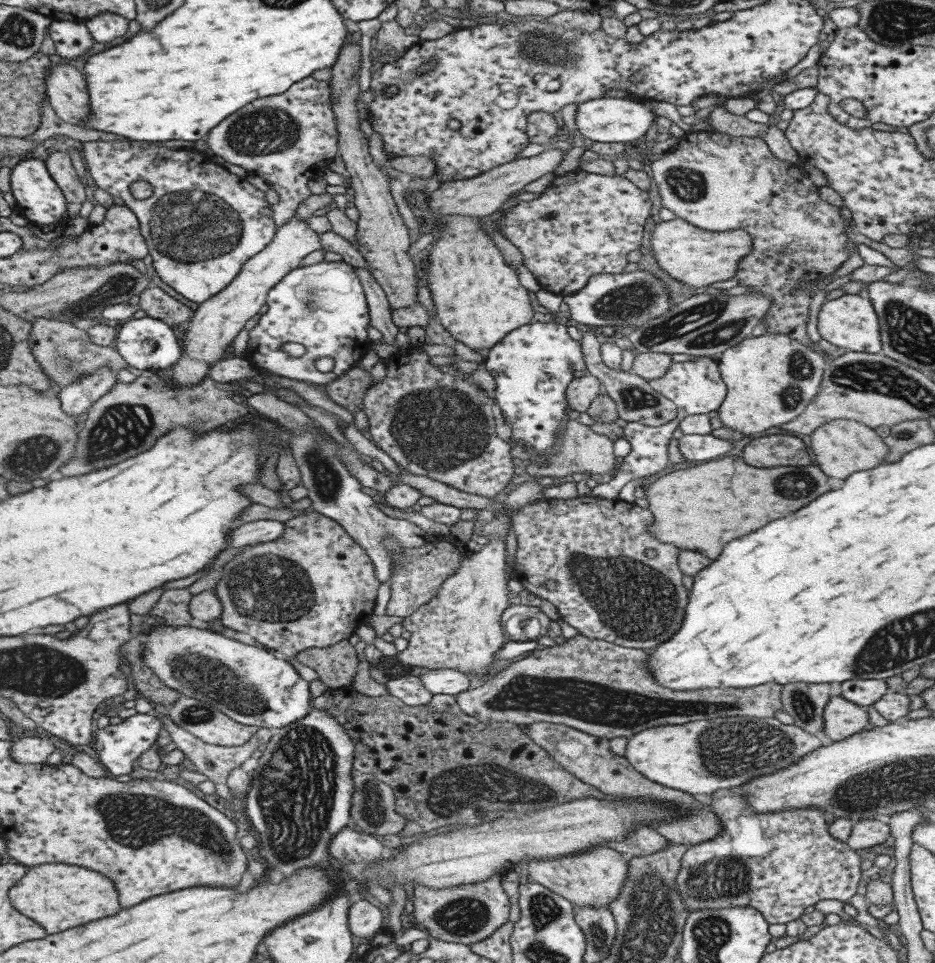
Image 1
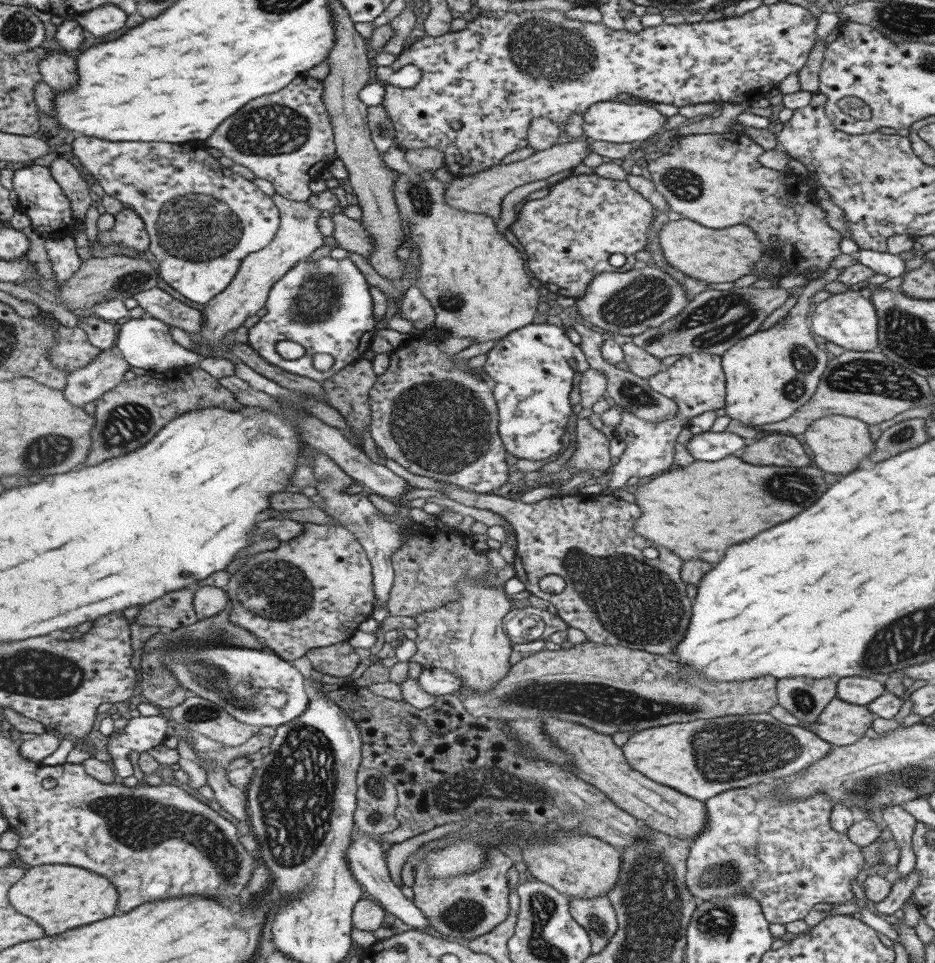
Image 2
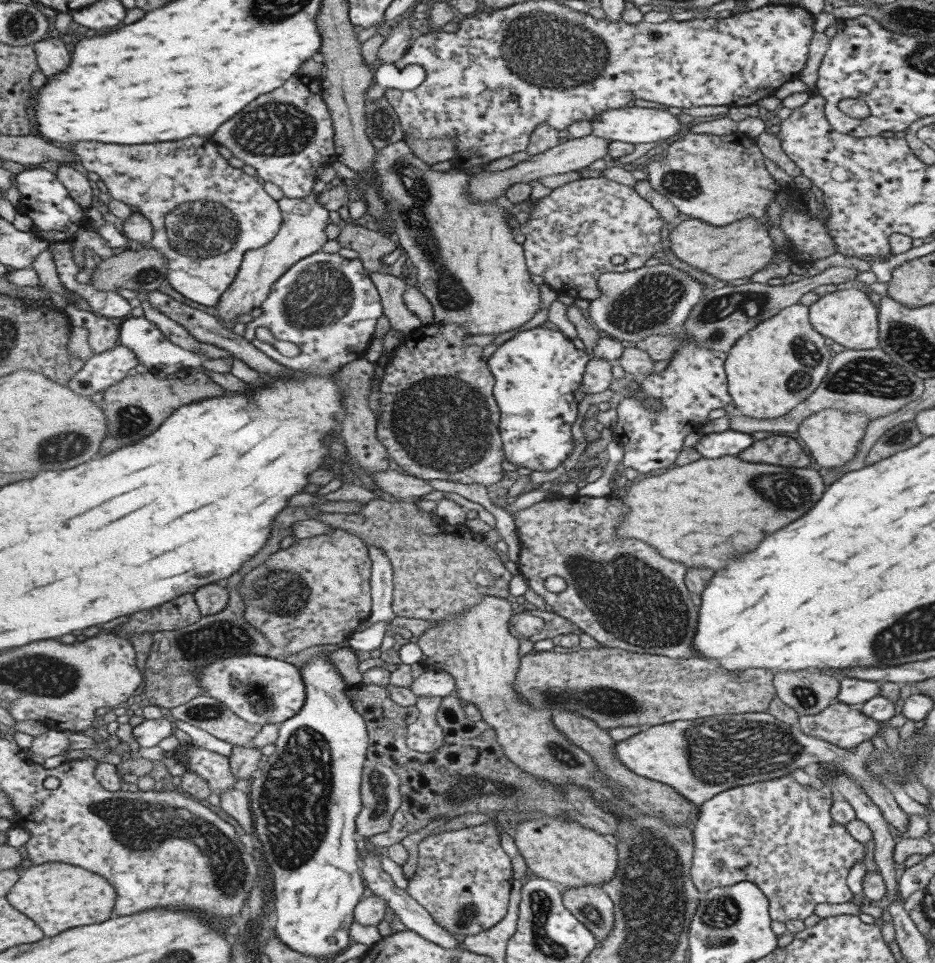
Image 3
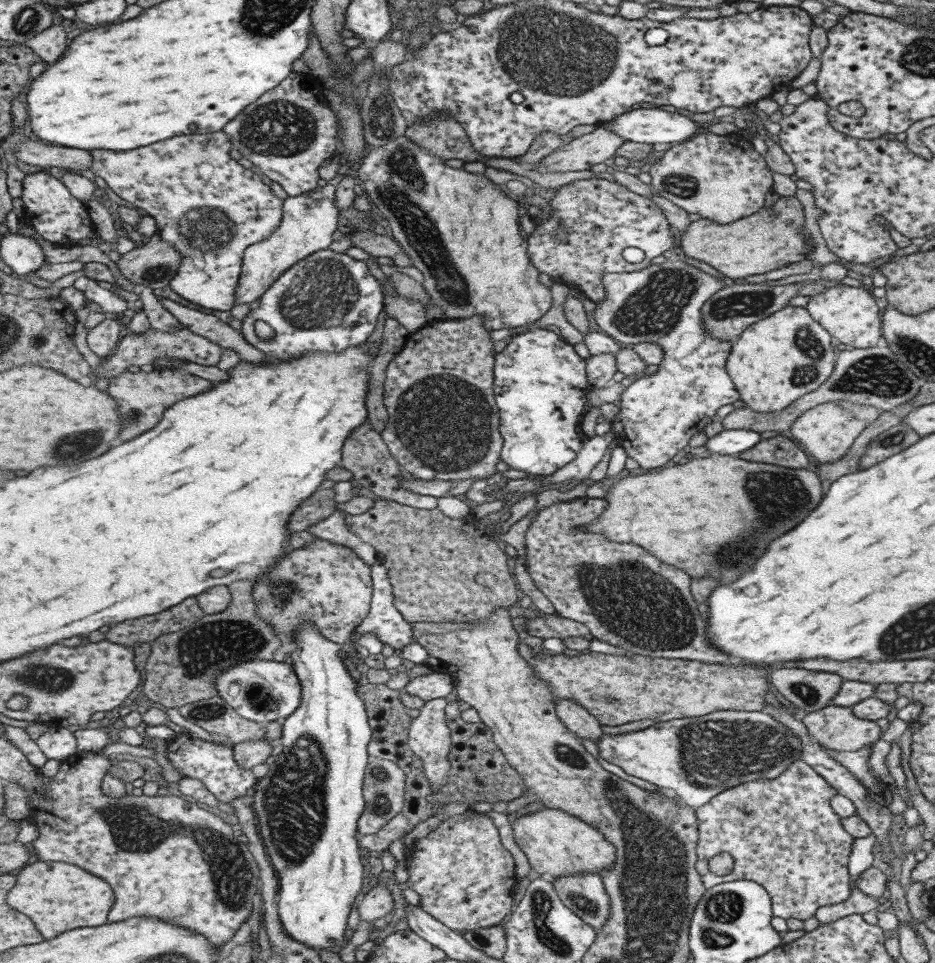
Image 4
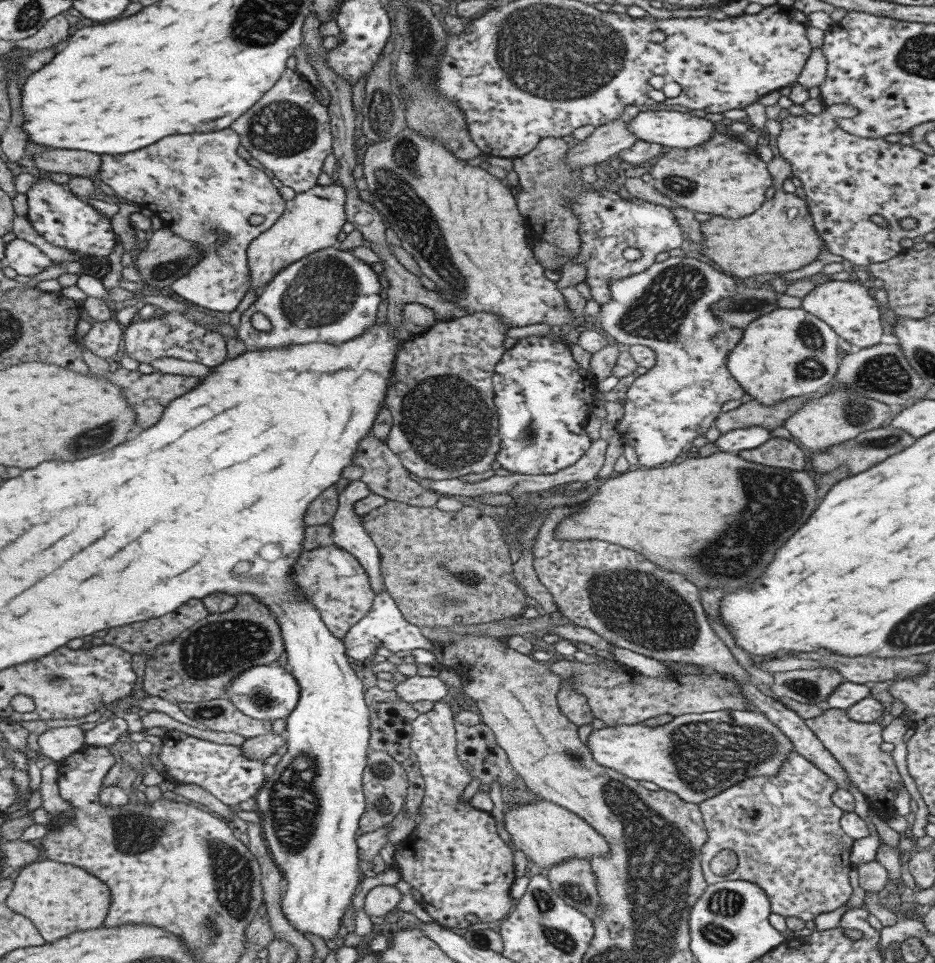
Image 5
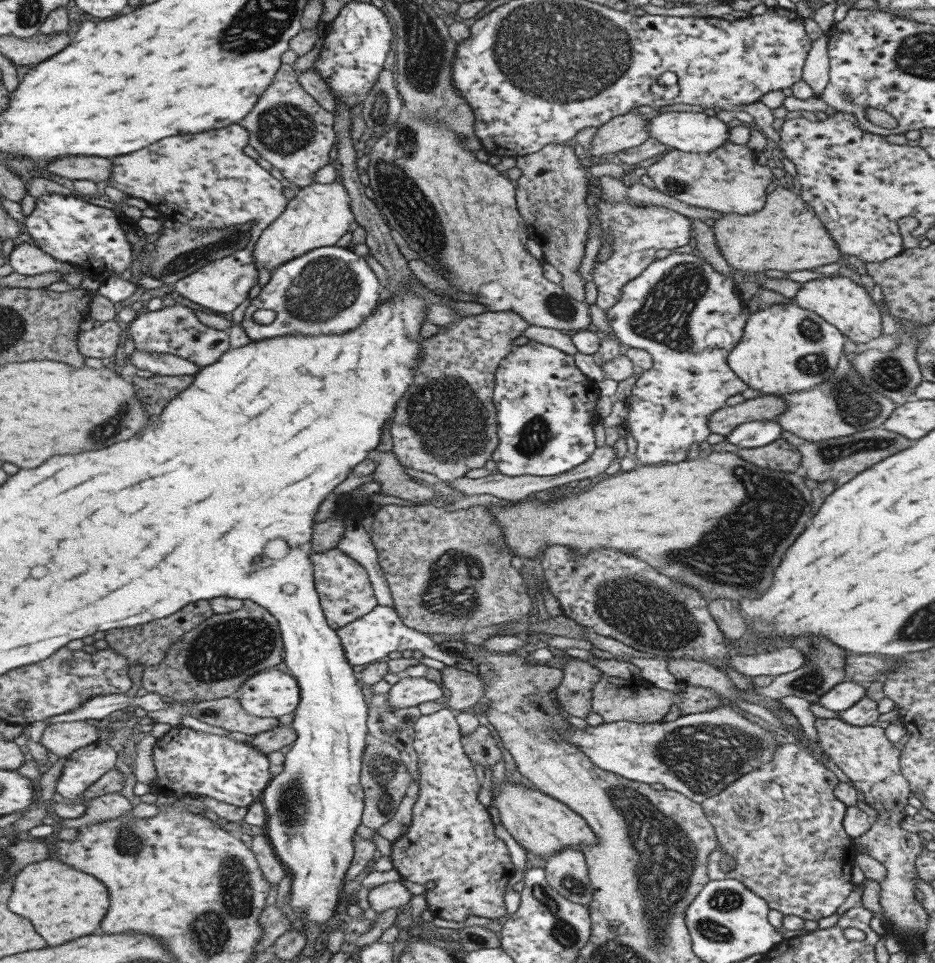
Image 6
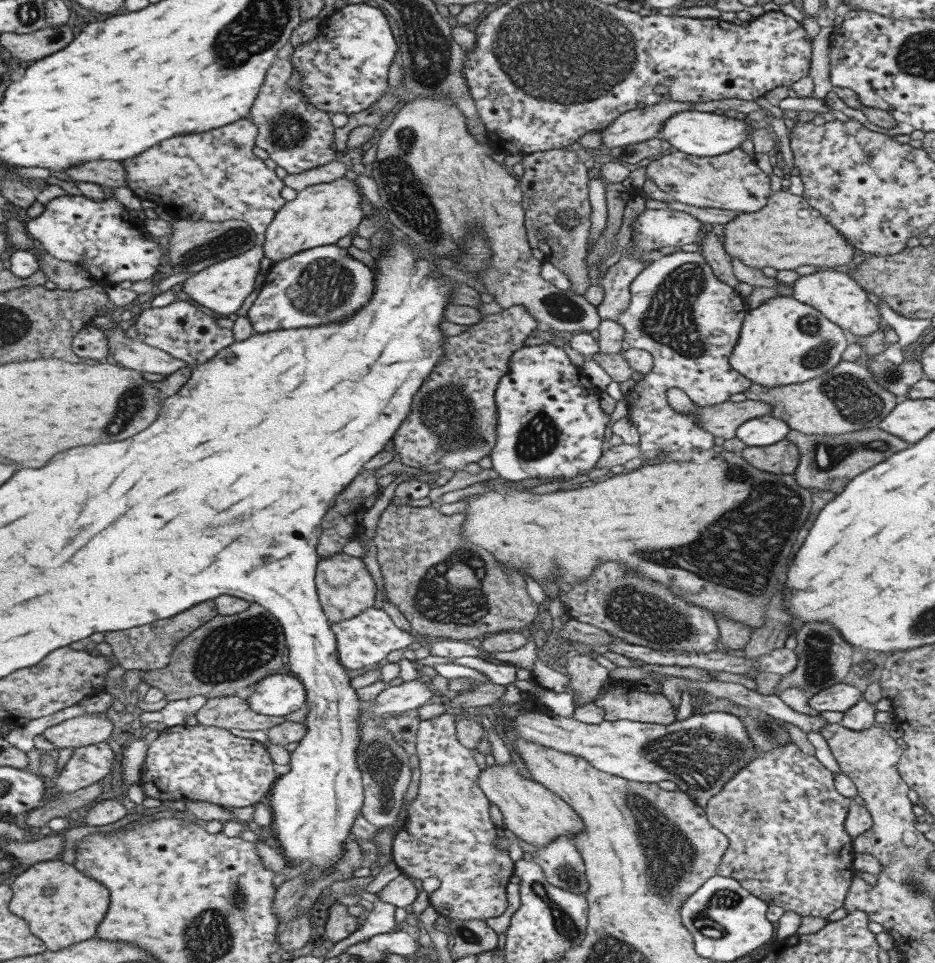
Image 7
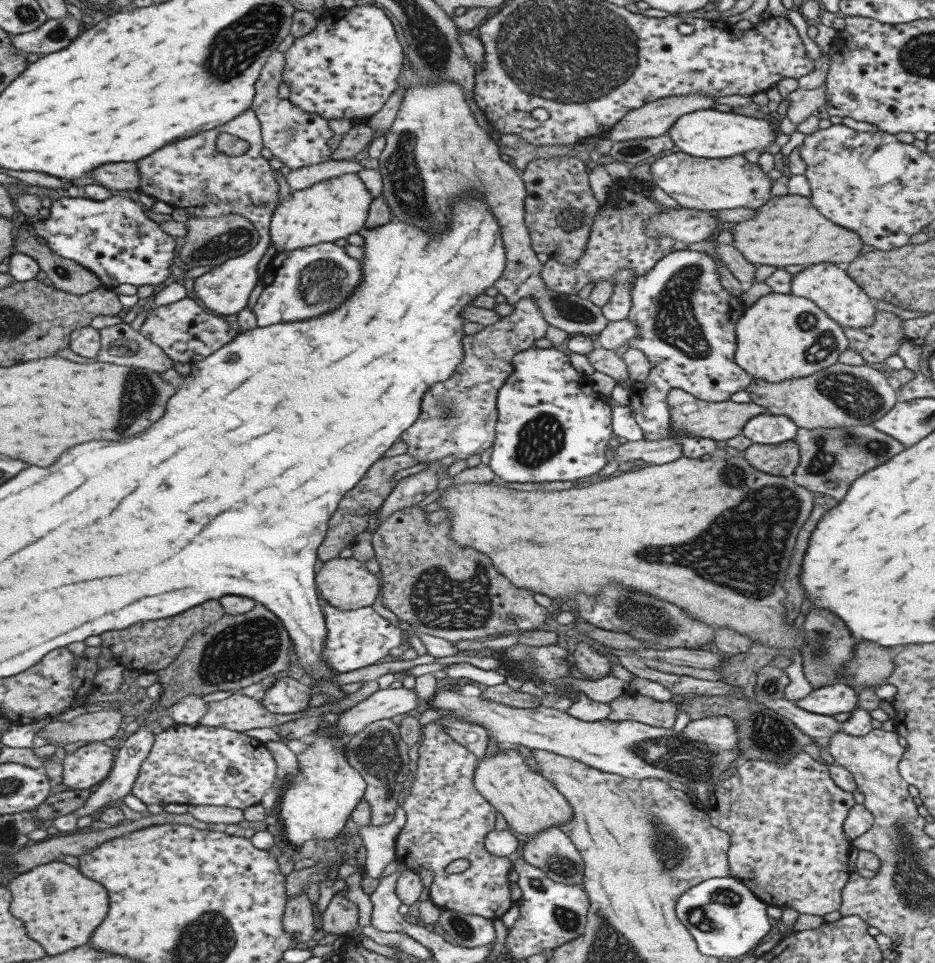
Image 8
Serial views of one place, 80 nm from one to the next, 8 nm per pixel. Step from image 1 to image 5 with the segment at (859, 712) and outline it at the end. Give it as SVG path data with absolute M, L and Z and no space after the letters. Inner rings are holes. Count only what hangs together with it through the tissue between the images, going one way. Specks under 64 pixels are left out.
M825 708L819 716L804 720L805 726L819 740L819 743L843 767L852 784L865 796L867 804L883 819L895 815L893 807L897 789L903 786L895 769L891 753L882 753L879 745L882 740L882 726L878 722L855 722L847 718L845 710Z

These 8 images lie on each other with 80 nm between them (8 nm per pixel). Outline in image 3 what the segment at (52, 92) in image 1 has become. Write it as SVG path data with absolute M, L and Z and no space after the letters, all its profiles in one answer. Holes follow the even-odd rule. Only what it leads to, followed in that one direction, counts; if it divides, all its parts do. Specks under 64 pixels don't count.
M52 30L48 39L40 40L34 44L38 52L38 61L43 74L55 76L71 66L71 52L63 44L63 40L56 37Z

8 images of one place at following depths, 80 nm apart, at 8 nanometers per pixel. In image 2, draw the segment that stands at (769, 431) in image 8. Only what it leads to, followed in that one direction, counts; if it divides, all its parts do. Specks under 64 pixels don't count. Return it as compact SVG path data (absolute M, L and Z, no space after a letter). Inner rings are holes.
M707 431L694 434L684 444L685 450L697 460L721 460L725 456L738 454L748 442L734 433Z

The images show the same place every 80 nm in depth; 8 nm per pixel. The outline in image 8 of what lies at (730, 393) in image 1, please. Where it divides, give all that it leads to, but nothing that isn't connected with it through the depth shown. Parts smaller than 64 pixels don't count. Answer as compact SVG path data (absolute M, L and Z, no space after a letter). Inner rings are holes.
M778 292L767 293L761 296L750 307L746 307L743 314L738 318L735 324L736 347L733 355L733 362L742 368L747 374L750 374L753 379L761 379L765 382L783 382L783 380L791 380L795 378L803 378L815 372L819 372L832 364L837 363L837 356L848 346L847 337L844 336L843 330L833 320L831 320L820 308L817 308L813 302L800 296L789 294L779 294Z

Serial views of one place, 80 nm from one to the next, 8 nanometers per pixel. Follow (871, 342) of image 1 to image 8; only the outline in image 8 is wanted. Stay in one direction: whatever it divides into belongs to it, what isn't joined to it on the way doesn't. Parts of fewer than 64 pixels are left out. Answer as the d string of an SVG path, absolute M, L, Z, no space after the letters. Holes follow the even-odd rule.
M819 263L807 266L805 269L793 274L790 282L790 293L810 300L820 308L839 327L859 329L869 327L873 323L873 300L865 291L847 276L843 266L831 263Z

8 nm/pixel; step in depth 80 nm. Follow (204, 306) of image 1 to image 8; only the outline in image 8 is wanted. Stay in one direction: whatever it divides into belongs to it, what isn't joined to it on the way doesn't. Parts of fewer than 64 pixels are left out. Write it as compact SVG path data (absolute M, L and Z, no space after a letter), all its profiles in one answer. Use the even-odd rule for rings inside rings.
M356 173L328 178L309 188L290 193L290 200L280 202L271 216L268 230L271 246L269 256L321 242L346 239L365 224L371 202L372 197Z

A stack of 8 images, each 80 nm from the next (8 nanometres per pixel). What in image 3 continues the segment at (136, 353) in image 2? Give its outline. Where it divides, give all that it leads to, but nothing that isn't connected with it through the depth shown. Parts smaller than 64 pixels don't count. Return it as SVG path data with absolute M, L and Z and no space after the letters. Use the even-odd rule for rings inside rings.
M133 317L121 324L120 344L128 346L140 360L140 364L150 368L152 371L161 370L166 373L177 373L189 367L199 368L202 358L195 353L173 344L163 336L157 324L149 322L145 317Z

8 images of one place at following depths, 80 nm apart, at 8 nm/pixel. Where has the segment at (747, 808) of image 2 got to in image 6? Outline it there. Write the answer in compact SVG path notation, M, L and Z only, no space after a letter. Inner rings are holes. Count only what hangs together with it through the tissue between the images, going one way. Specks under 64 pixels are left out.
M784 739L784 743L781 744L781 747L773 751L772 759L769 762L762 764L757 770L743 774L743 776L734 780L729 786L721 790L721 792L718 792L715 796L706 798L704 802L700 804L703 814L705 814L707 818L707 822L713 827L716 842L718 842L718 846L720 846L708 854L706 864L707 878L709 880L735 879L741 881L751 892L760 896L771 910L776 910L782 915L793 915L803 920L817 921L824 916L835 913L837 907L845 900L849 892L851 892L853 883L856 880L854 874L854 858L856 857L854 839L847 836L847 833L842 827L846 807L842 803L839 803L839 800L837 800L832 793L837 783L838 780L835 775L833 775L833 772L823 767L823 764L820 763L819 760L809 753L802 751L793 741ZM725 852L730 852L735 860L735 867L728 872L719 871L717 865L719 858Z

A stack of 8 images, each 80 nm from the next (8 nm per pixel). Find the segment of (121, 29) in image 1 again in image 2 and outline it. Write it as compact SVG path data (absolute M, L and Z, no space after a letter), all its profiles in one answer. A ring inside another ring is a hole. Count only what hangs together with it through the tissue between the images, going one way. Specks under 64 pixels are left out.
M104 4L95 10L75 16L81 26L96 37L110 36L127 24L128 12L116 4Z

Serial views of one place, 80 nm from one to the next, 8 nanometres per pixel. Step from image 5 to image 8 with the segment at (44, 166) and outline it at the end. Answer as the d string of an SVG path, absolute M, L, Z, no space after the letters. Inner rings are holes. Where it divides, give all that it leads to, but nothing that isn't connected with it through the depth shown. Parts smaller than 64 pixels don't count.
M111 162L93 170L91 178L117 193L139 190L141 174L135 162Z

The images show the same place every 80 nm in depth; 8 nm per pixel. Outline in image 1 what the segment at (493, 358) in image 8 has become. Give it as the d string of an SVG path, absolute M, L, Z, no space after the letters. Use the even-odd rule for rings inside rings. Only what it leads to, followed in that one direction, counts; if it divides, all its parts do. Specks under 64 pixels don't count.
M411 345L385 360L385 377L377 385L369 386L362 396L362 410L368 422L366 436L407 473L429 477L461 492L491 498L501 492L513 476L511 448L495 434L493 397L469 379L442 373L427 358L425 351Z

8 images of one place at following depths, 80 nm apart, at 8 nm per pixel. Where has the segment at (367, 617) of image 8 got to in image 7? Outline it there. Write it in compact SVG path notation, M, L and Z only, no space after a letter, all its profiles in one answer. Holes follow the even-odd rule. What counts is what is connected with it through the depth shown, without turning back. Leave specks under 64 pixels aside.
M366 608L353 618L330 623L330 627L335 635L339 662L348 671L375 666L379 660L383 660L393 650L404 651L407 648L419 646L417 644L418 634L395 625L383 609Z

